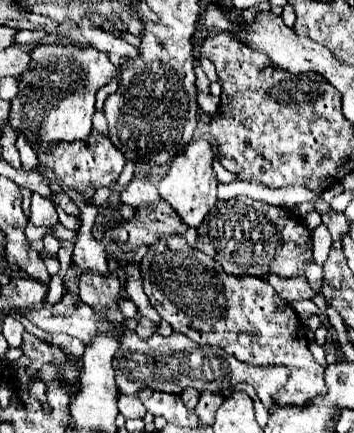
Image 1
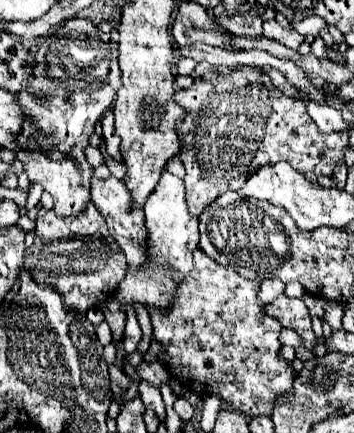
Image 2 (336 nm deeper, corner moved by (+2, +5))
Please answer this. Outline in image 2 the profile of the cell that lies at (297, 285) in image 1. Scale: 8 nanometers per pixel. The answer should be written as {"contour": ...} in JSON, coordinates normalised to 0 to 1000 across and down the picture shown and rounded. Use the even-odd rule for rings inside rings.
{"contour":[[[751,642],[729,670],[729,688],[740,688],[740,697],[751,697],[751,702],[780,693],[797,679],[802,679],[802,651],[791,651],[780,642]]]}

